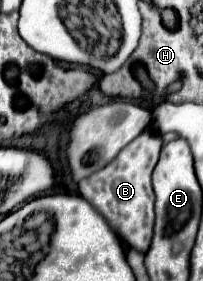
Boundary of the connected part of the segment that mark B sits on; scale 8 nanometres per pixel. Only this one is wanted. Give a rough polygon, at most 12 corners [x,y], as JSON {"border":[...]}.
{"border":[[143,130],[77,184],[121,240],[153,234],[161,134]]}

